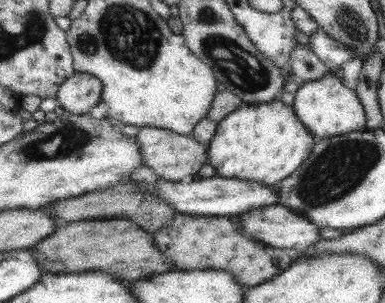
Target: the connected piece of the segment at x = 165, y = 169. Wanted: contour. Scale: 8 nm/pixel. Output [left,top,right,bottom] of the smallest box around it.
[135,127,208,182]

